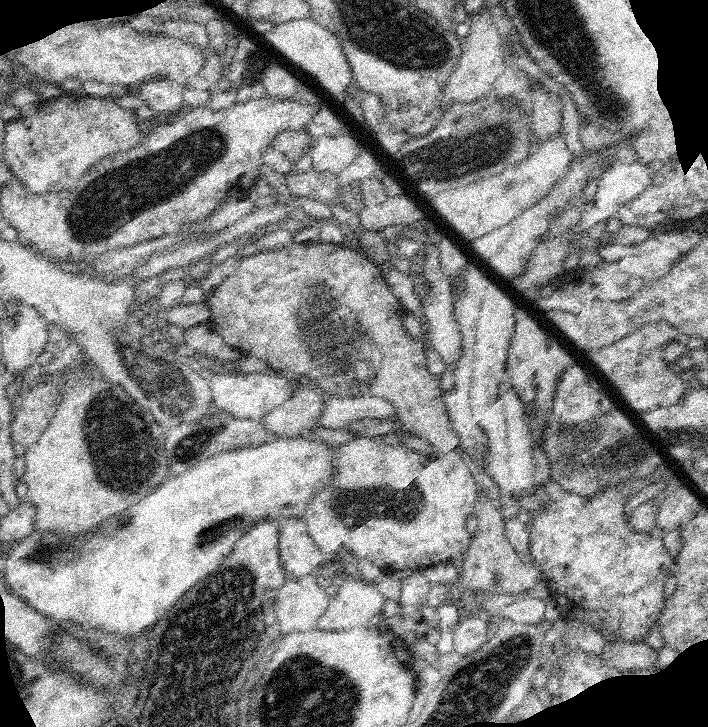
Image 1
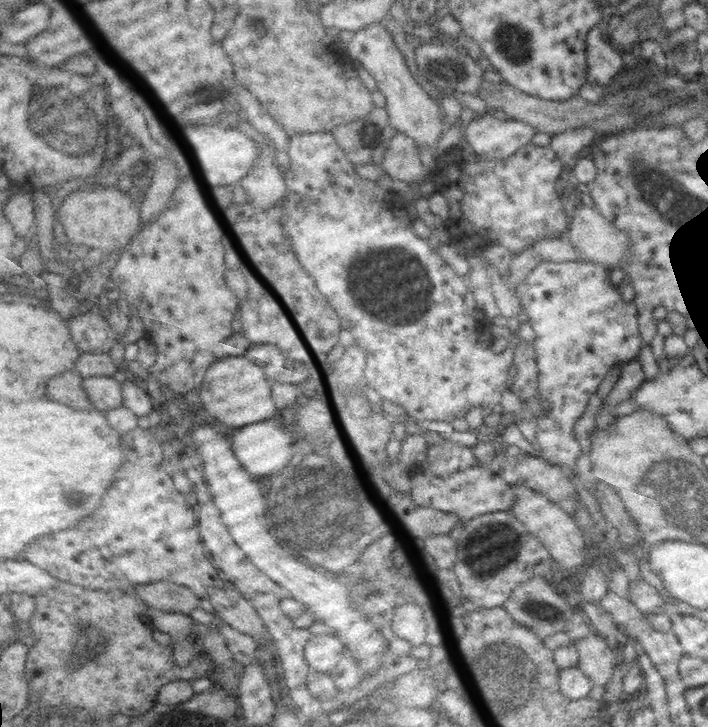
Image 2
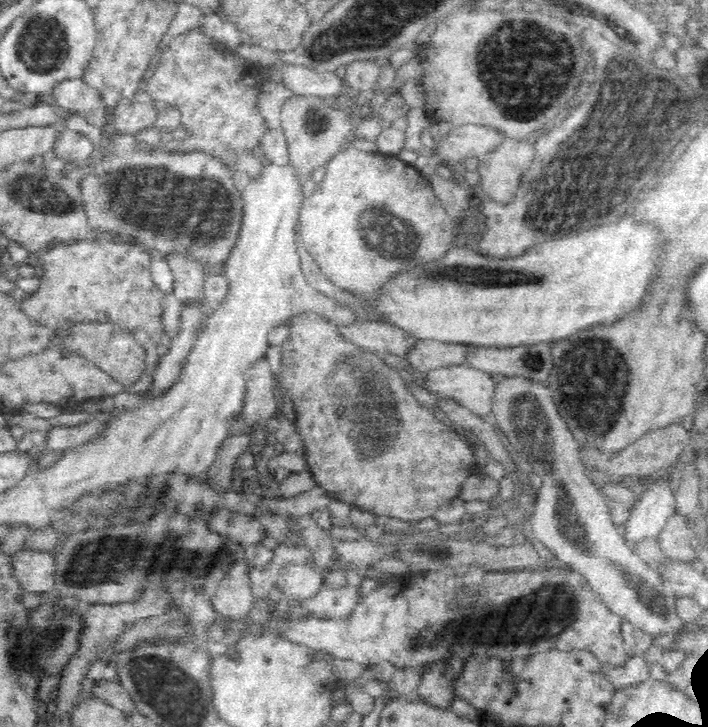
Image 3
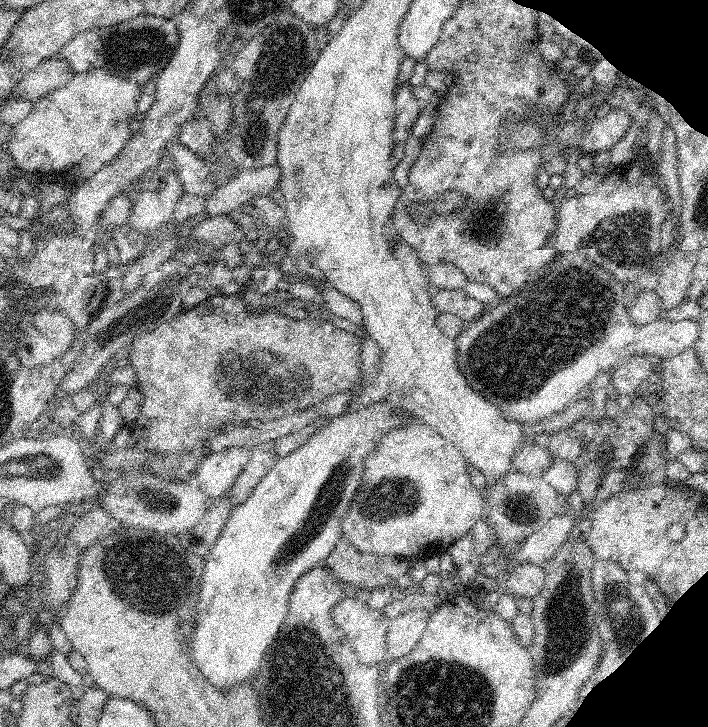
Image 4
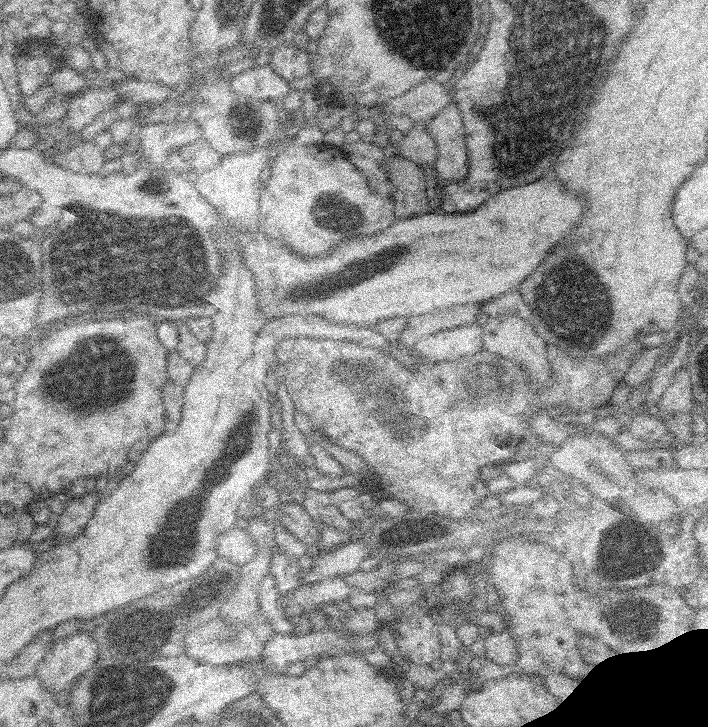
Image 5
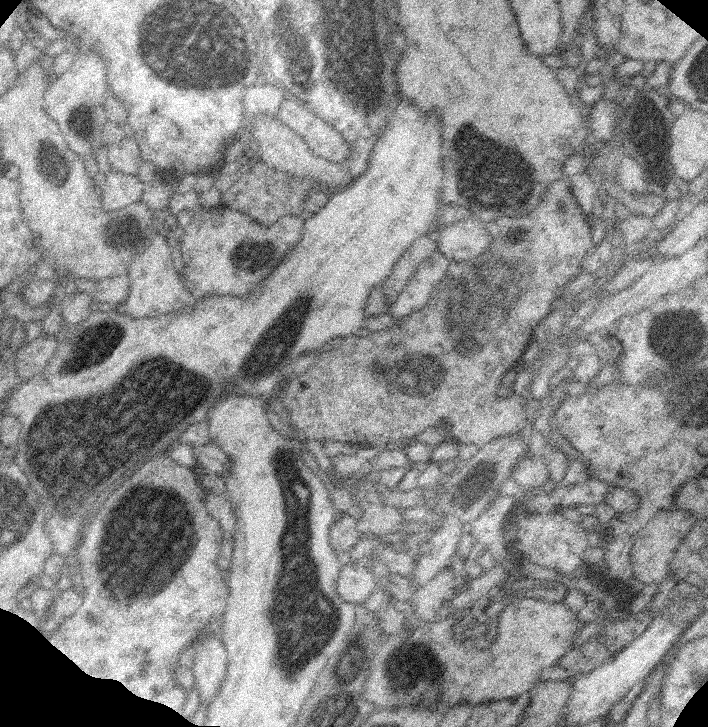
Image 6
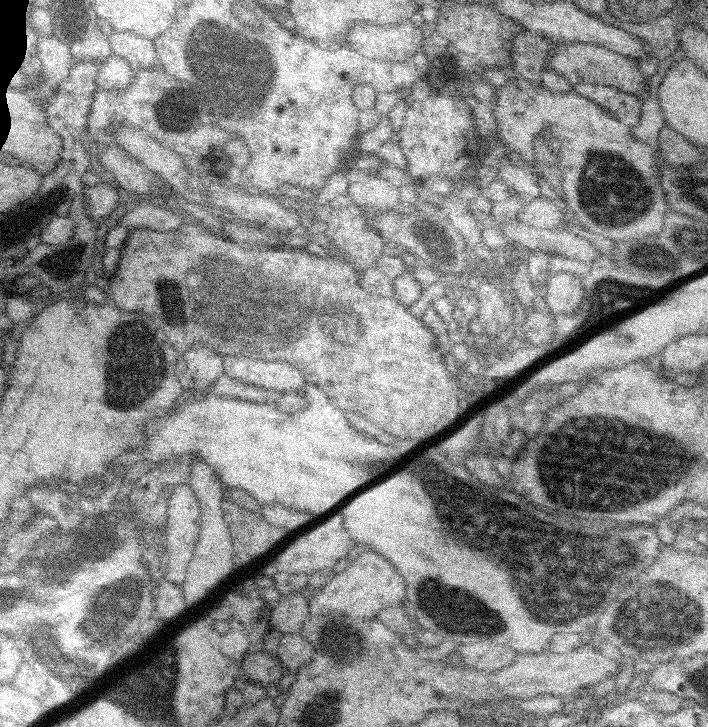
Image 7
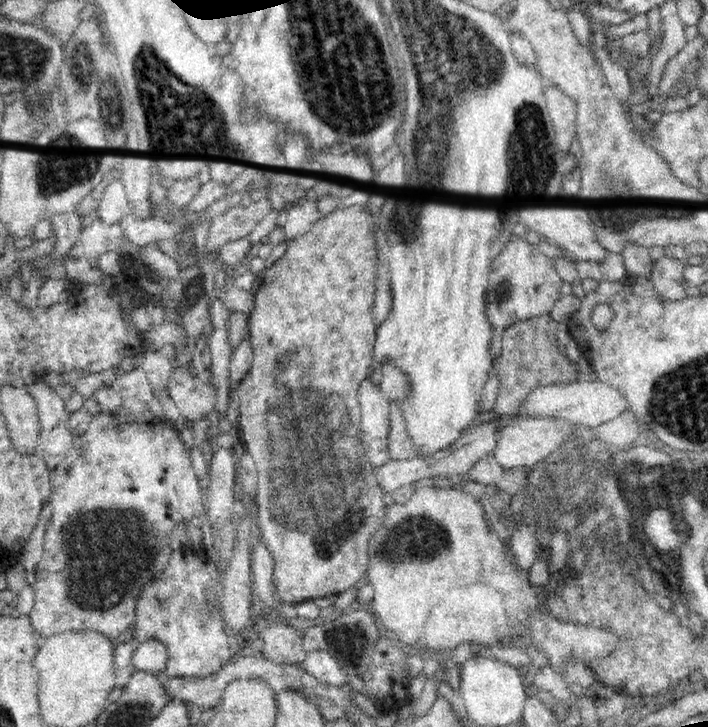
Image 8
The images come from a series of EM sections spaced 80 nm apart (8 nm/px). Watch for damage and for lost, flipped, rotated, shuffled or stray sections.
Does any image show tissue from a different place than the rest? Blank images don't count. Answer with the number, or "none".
2

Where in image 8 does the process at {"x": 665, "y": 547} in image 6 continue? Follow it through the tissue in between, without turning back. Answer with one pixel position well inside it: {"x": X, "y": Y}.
{"x": 21, "y": 411}

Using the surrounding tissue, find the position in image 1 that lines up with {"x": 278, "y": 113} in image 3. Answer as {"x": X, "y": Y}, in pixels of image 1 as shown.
{"x": 536, "y": 574}

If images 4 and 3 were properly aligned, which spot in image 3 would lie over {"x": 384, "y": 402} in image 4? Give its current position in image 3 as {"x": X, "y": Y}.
{"x": 311, "y": 291}

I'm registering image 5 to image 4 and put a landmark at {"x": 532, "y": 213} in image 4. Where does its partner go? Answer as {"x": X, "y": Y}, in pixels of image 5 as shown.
{"x": 54, "y": 350}

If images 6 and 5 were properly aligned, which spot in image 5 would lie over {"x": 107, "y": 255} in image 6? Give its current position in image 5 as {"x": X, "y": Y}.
{"x": 216, "y": 121}

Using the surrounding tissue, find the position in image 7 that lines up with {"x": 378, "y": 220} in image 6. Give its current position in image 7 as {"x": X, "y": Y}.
{"x": 225, "y": 434}

